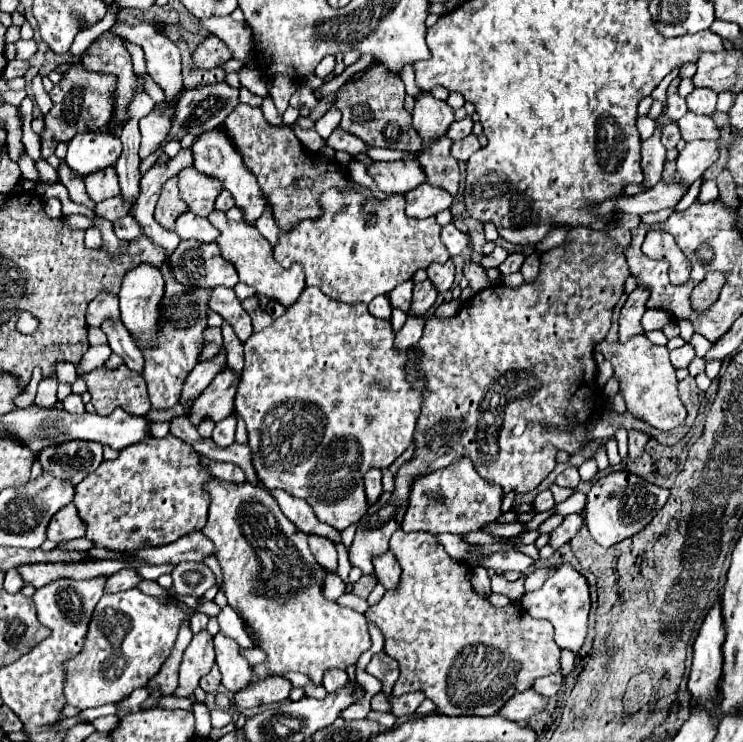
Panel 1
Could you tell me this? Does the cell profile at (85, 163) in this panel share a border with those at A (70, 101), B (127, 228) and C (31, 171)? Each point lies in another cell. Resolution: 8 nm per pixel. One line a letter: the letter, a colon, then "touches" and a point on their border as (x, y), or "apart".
A: touches (86, 131)
B: apart
C: apart

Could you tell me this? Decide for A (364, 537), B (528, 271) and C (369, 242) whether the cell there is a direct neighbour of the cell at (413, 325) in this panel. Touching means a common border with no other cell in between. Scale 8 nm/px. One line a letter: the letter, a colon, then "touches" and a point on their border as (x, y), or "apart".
A: touches (422, 333)
B: apart
C: apart

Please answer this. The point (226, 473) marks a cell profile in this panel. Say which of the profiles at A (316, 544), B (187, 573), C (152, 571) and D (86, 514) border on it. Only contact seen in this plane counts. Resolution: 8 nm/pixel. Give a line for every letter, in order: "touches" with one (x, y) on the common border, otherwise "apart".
A: apart
B: apart
C: apart
D: touches (206, 467)

